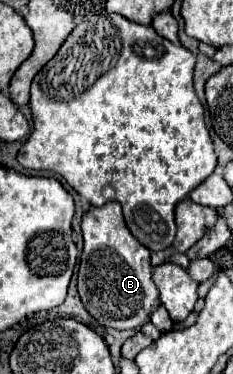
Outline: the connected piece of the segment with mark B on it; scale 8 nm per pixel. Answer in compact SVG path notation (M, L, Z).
M107 202L101 208L91 206L83 218L81 230L85 248L79 264L77 290L85 310L105 328L141 328L159 304L159 290L151 278L151 252L141 242L137 242L125 226L119 202Z

